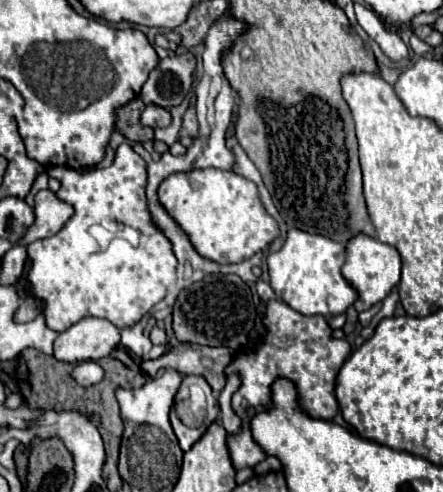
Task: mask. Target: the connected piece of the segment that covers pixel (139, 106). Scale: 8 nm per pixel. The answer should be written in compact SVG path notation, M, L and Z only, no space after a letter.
M132 99L124 107L116 109L116 131L122 133L126 139L136 141L136 143L146 143L154 139L154 129L152 127L142 127L138 123L140 113L144 111L142 99Z

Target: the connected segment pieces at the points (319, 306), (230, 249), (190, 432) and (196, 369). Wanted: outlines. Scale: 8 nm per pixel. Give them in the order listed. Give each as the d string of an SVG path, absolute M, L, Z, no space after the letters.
M290 229L280 251L268 255L270 285L278 299L302 315L322 315L326 319L344 313L358 297L356 289L344 279L342 265L346 247L322 235L312 235L300 229Z
M190 169L174 173L160 183L158 199L172 219L176 219L178 227L192 239L196 253L216 263L250 259L280 235L276 221L260 203L256 185L236 171Z
M174 415L174 419L172 419L174 423L172 423L172 427L174 427L174 433L176 433L176 437L178 437L178 441L180 441L180 447L182 447L182 451L188 451L204 433L206 433L206 429L208 429L208 425L204 423L200 429L190 429L190 427L184 427L182 423L180 423L180 419Z
M180 343L160 359L144 361L140 367L150 377L154 377L160 367L172 367L182 375L200 375L216 393L220 393L226 385L224 369L228 363L232 363L234 355L236 353L228 347L200 347L192 343Z

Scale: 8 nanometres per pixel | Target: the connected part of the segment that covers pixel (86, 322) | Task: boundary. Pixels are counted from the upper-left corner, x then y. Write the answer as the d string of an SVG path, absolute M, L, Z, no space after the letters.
M86 317L60 333L54 341L54 357L66 363L98 361L120 345L120 331L106 319Z

